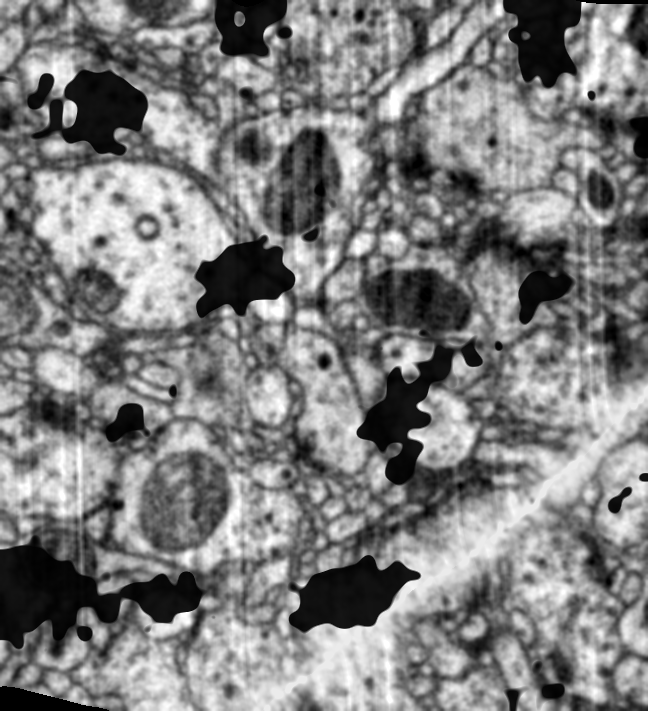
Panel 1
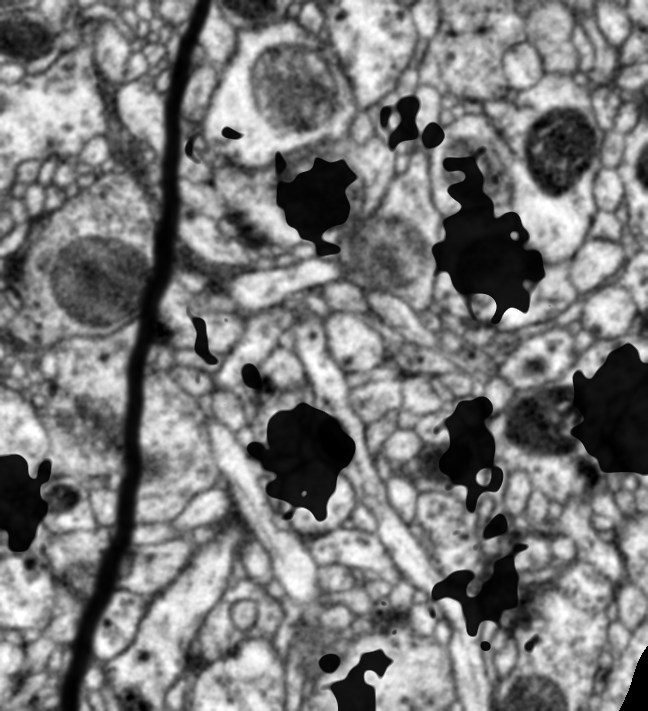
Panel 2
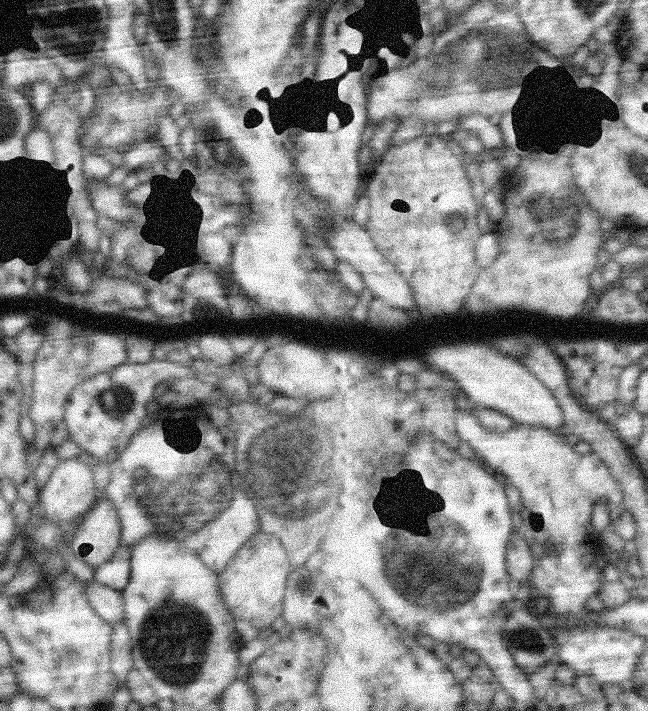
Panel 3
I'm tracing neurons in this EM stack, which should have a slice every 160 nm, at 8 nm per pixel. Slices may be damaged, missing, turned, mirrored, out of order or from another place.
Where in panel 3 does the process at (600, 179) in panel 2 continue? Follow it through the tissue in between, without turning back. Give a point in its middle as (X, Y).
(107, 603)

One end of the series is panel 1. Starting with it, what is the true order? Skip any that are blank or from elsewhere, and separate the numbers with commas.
1, 3, 2

